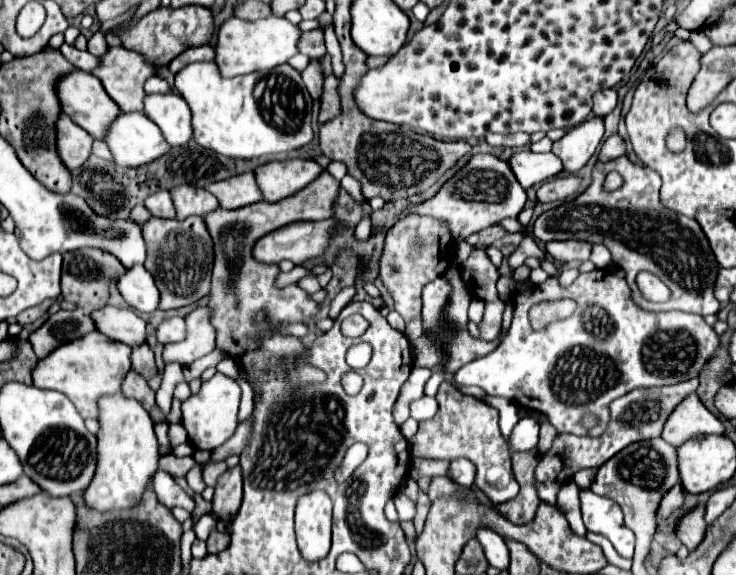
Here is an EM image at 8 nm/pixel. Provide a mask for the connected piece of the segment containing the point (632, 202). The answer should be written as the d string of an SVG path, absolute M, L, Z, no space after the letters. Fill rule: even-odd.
M620 156L612 162L596 162L592 170L592 184L574 200L560 204L544 214L540 214L534 222L534 238L542 242L550 240L586 240L586 242L602 242L618 268L626 272L626 282L632 288L634 302L650 312L662 310L678 310L684 304L684 310L708 310L708 314L716 314L720 304L714 298L714 280L718 276L718 264L710 250L708 240L700 224L694 218L680 216L662 206L660 198L660 176L650 168L638 166L628 160L628 156ZM616 170L624 178L624 186L614 192L604 192L602 182L608 172ZM648 270L656 274L668 288L670 300L664 304L652 304L638 294L636 276L638 272Z

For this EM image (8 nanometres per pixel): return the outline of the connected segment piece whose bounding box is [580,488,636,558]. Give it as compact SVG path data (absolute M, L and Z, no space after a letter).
M580 488L580 506L586 530L606 536L620 556L632 558L636 538L624 524L620 506L614 500L594 494L590 488Z

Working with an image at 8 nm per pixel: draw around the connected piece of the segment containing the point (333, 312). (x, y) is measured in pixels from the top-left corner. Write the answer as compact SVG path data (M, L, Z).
M346 286L344 290L338 292L338 296L332 300L332 306L330 306L330 318L336 318L340 314L340 310L354 298L356 294L356 288L354 286Z

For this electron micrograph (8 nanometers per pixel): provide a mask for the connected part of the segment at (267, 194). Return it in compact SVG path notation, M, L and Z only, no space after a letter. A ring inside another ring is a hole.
M288 158L262 164L254 170L256 184L264 202L278 202L302 190L306 184L318 178L322 168L314 160Z

